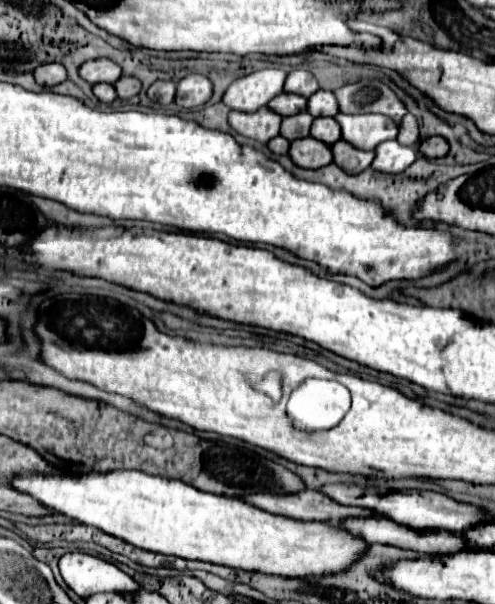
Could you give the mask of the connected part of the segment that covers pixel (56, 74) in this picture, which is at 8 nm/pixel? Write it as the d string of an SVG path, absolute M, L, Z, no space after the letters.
M46 63L46 65L40 65L36 71L34 71L34 77L40 85L46 85L46 87L52 87L52 85L58 85L62 81L66 81L66 67L64 65L58 65L58 63Z

